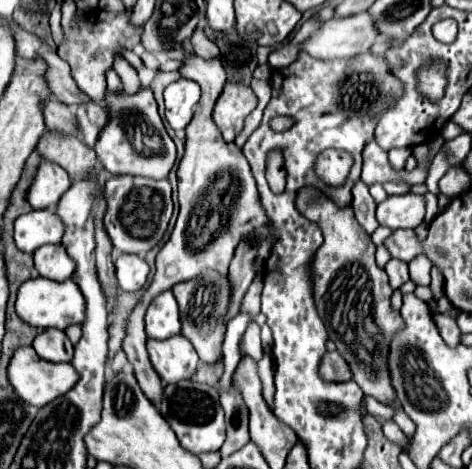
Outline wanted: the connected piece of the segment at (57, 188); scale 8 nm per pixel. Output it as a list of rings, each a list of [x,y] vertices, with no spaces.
[[[42,162],[36,180],[28,192],[28,202],[34,210],[50,208],[54,210],[62,194],[72,186],[72,180],[64,168],[54,162]]]

